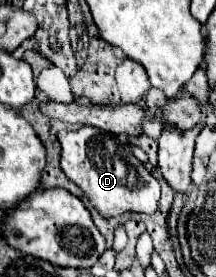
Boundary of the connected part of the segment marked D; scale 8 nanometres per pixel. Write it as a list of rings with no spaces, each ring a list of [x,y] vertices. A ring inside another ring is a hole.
[[[79,127],[77,131],[59,131],[57,135],[63,151],[61,151],[61,169],[63,173],[77,185],[83,189],[83,193],[89,197],[89,201],[95,205],[97,211],[101,211],[101,215],[105,217],[115,217],[121,215],[123,211],[139,211],[139,213],[153,213],[157,209],[159,203],[159,183],[157,179],[143,167],[141,161],[137,161],[127,147],[123,147],[123,143],[119,141],[117,135],[113,133],[105,133],[105,131],[97,131],[93,127]]]

